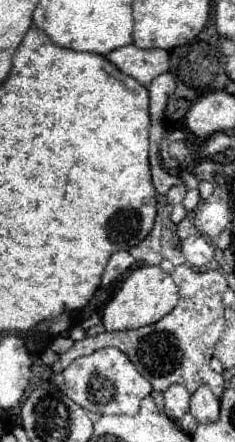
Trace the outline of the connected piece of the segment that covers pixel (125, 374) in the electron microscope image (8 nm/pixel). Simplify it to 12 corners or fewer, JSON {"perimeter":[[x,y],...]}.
{"perimeter":[[103,348],[63,370],[65,394],[97,414],[137,414],[151,384]]}

